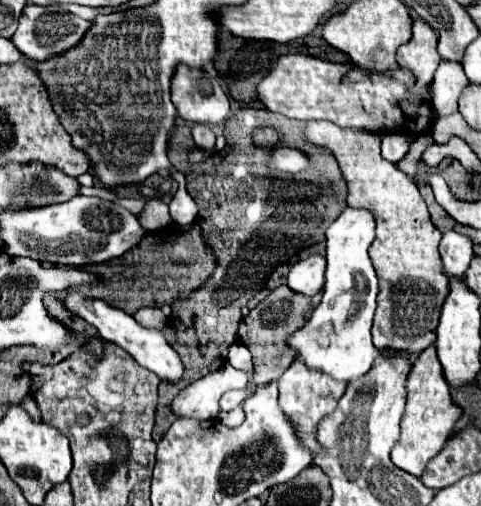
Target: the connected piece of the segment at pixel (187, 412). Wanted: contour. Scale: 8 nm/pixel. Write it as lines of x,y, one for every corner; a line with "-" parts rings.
229,363
211,371
189,387
185,387
179,397
173,399
173,411
179,417
195,417
195,419
217,419
221,407
219,399
225,391
245,389
249,383
249,375
231,367

